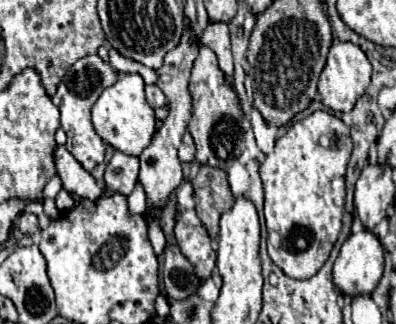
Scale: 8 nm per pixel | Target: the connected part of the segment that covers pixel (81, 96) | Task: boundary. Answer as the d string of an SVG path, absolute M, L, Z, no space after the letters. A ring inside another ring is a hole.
M98 54L94 56L86 56L80 58L62 78L62 82L58 84L58 92L52 98L52 102L58 106L60 110L60 124L68 136L66 148L68 152L86 168L92 170L96 164L100 164L104 160L104 142L100 140L100 136L94 132L92 120L90 120L90 110L94 106L94 102L100 98L100 92L104 92L104 88L110 88L116 82L118 72L110 66L110 62L104 62Z

